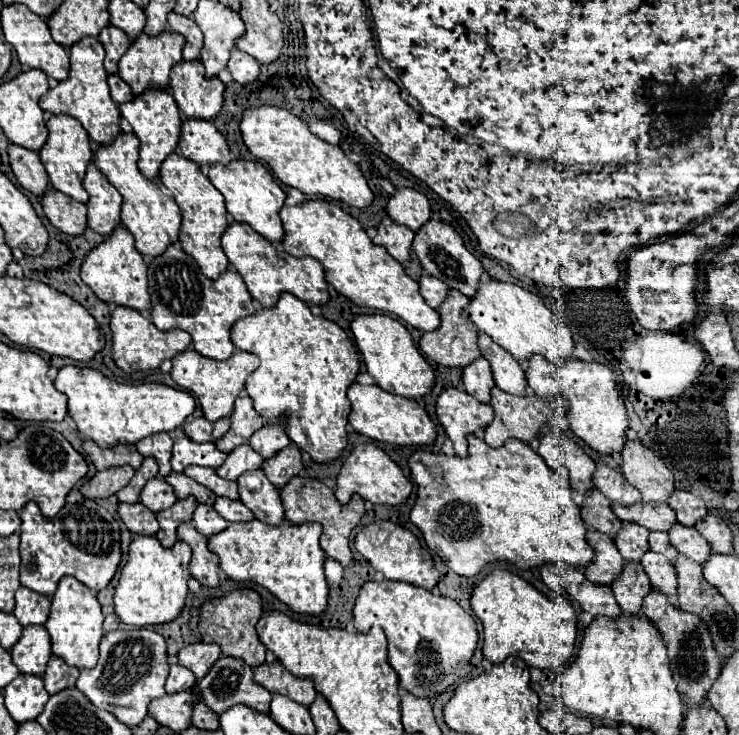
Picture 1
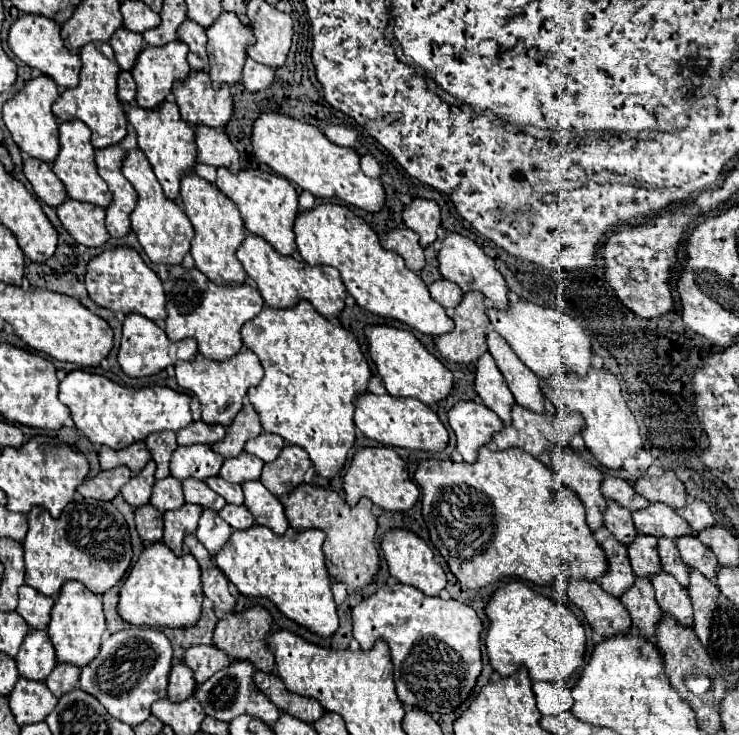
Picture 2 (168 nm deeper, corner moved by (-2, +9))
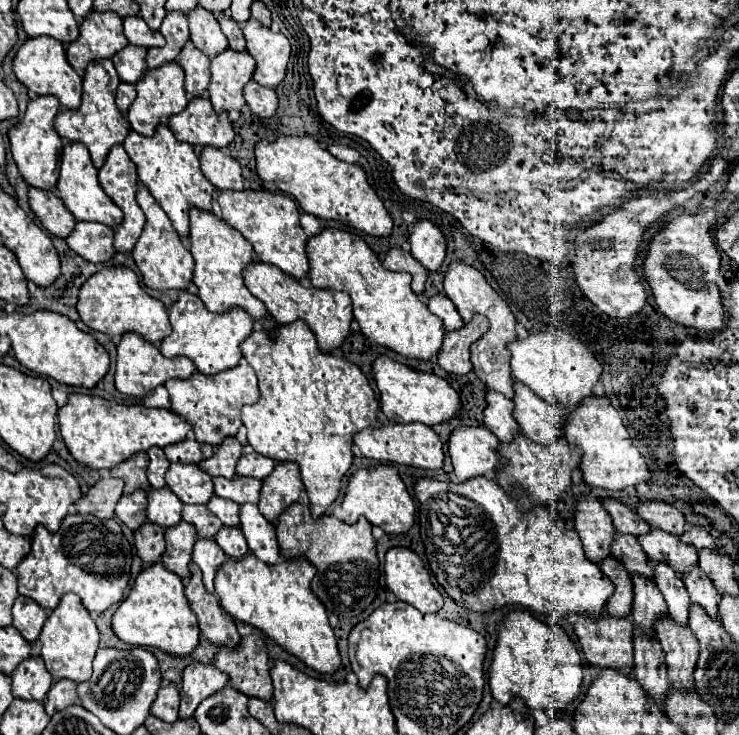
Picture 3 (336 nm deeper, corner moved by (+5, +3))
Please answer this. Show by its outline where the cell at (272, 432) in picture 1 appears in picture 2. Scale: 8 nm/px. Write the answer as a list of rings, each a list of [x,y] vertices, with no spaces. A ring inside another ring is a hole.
[[[260,433],[256,439],[250,439],[250,443],[246,443],[244,451],[250,455],[256,455],[264,463],[270,463],[280,455],[282,447],[284,447],[284,439],[280,435]]]

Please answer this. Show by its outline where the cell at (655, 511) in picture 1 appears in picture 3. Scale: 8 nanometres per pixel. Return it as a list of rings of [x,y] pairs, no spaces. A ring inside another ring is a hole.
[[[649,529],[649,533],[637,541],[649,559],[667,561],[677,571],[677,575],[697,563],[697,549],[671,533],[663,533],[663,529]]]

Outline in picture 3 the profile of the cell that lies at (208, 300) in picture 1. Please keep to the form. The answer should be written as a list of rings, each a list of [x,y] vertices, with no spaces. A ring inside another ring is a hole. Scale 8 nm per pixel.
[[[179,291],[179,299],[169,307],[169,319],[173,331],[159,343],[161,353],[165,357],[185,355],[205,375],[217,375],[225,369],[239,365],[243,357],[239,345],[253,331],[253,321],[251,317],[247,317],[247,313],[243,313],[243,309],[229,309],[227,313],[211,313],[203,305],[203,301],[189,291]]]

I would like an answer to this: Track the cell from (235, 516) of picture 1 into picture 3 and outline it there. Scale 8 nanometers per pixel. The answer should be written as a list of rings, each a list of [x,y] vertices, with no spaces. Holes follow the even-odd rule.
[[[223,525],[219,529],[219,533],[215,535],[215,541],[219,543],[219,547],[229,555],[229,557],[241,557],[245,555],[249,549],[247,549],[247,541],[243,537],[243,531],[239,525],[235,527],[227,527]]]

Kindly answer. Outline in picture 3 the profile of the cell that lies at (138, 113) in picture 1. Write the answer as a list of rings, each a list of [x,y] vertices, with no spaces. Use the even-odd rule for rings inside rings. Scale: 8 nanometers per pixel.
[[[159,125],[151,137],[143,137],[141,133],[129,131],[127,139],[123,141],[123,147],[131,161],[137,165],[139,181],[151,191],[159,207],[167,213],[173,227],[181,237],[189,235],[189,207],[195,205],[199,209],[211,209],[211,199],[215,187],[203,177],[199,169],[199,157],[195,155],[195,149],[187,143],[181,143],[175,139],[171,129],[167,125]]]

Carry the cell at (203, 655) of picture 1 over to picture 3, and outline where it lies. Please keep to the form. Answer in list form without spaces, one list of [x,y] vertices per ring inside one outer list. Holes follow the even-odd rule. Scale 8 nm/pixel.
[[[189,663],[183,669],[183,681],[181,681],[181,707],[179,707],[179,717],[193,717],[193,711],[197,705],[223,689],[227,685],[229,677],[227,673],[215,669],[213,665],[207,663]]]

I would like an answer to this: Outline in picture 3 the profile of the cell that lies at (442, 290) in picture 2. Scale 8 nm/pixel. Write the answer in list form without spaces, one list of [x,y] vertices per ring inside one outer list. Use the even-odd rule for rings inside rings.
[[[433,295],[433,297],[429,299],[427,307],[429,307],[429,311],[431,311],[433,315],[437,315],[437,317],[443,321],[443,325],[445,325],[447,331],[459,329],[459,327],[463,325],[463,319],[459,317],[459,311],[455,309],[453,301],[451,301],[447,295]]]

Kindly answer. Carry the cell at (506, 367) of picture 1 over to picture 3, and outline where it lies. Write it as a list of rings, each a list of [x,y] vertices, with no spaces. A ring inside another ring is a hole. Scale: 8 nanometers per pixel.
[[[513,381],[513,391],[513,417],[519,423],[521,433],[537,443],[551,443],[553,439],[559,439],[563,435],[561,431],[565,411],[561,411],[557,405],[547,405],[547,401],[531,393],[531,389],[527,389],[527,385],[523,383]]]

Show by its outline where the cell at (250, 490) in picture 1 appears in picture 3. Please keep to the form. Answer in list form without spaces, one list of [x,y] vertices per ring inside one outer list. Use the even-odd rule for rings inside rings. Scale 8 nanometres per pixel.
[[[249,503],[241,505],[239,517],[249,549],[265,563],[279,563],[281,551],[275,537],[275,525],[271,521],[265,521],[257,505],[249,505]]]

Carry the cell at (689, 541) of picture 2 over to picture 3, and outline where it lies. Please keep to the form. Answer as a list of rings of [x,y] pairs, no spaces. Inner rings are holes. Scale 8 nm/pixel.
[[[695,565],[695,569],[683,573],[683,583],[687,587],[687,593],[691,595],[691,601],[699,603],[713,619],[717,619],[717,605],[721,595],[715,593],[715,585],[711,585],[711,579]]]

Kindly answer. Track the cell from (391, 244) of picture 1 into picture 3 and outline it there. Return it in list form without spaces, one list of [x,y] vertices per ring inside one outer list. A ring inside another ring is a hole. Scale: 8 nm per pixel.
[[[401,247],[389,249],[389,253],[385,255],[385,261],[383,261],[383,267],[389,269],[389,271],[407,271],[407,273],[411,273],[413,291],[417,295],[423,293],[425,279],[427,279],[427,269],[423,269],[423,265],[419,265],[419,261],[415,261],[415,257],[409,251],[405,251]]]

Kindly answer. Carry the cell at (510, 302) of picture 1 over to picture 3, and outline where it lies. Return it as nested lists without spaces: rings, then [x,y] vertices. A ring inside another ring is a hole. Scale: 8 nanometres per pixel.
[[[563,329],[529,331],[525,339],[517,337],[507,345],[507,349],[511,353],[513,377],[525,383],[533,393],[537,393],[551,405],[565,407],[567,411],[571,411],[579,401],[593,395],[593,383],[601,375],[601,365],[575,335]]]

